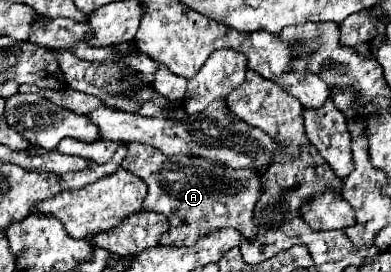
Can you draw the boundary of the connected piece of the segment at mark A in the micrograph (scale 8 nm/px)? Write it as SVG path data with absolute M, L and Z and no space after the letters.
M129 143L129 153L121 167L143 179L147 185L147 197L141 209L161 213L169 219L169 229L161 235L157 245L189 247L197 239L223 227L237 229L249 241L257 237L253 209L257 197L261 197L261 179L249 179L259 177L257 169L229 169L219 161L205 161L201 157L169 157L143 143Z

